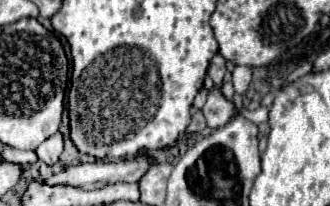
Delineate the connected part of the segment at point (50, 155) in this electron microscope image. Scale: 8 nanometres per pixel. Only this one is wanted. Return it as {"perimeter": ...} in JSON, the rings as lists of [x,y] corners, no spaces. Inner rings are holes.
{"perimeter":[[[56,131],[50,139],[46,139],[44,143],[40,143],[38,147],[36,147],[36,155],[38,155],[38,159],[42,159],[44,163],[48,163],[48,165],[52,165],[52,163],[56,163],[58,161],[58,157],[60,157],[60,153],[62,153],[62,149],[64,149],[64,139],[62,139],[62,133],[60,131]]]}

